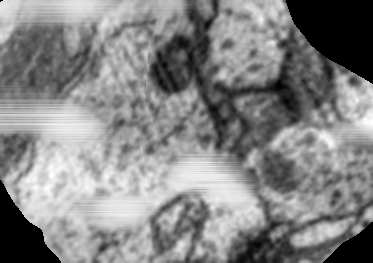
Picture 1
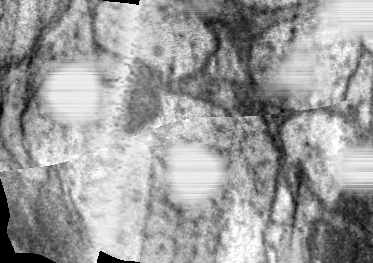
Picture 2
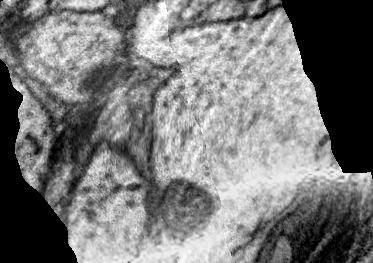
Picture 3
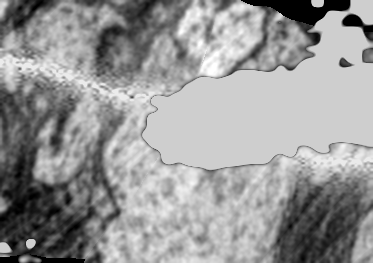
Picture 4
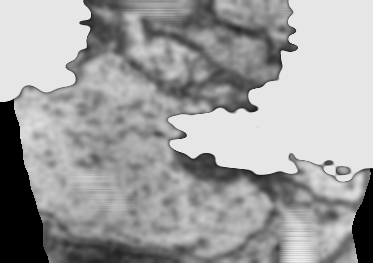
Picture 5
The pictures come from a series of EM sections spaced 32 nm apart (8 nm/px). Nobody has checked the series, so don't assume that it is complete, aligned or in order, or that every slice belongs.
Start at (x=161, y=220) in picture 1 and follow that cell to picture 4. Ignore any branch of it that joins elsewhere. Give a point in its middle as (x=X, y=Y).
(x=100, y=201)

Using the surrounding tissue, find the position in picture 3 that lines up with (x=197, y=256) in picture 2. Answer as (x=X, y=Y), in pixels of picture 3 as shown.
(x=297, y=66)

